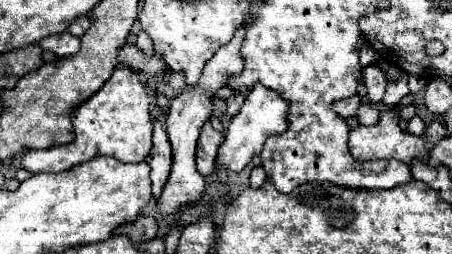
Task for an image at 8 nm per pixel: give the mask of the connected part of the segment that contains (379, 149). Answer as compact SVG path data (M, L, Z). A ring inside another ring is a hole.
M409 95L403 97L399 104L390 111L381 113L381 119L377 125L373 127L365 127L365 125L359 125L355 129L351 129L351 135L349 135L349 151L351 155L357 159L357 161L373 161L373 159L397 159L397 161L403 161L405 165L411 165L413 159L419 159L423 163L429 161L429 151L425 147L425 141L417 135L411 135L407 131L403 131L399 127L398 112L404 106L409 105L411 99Z

